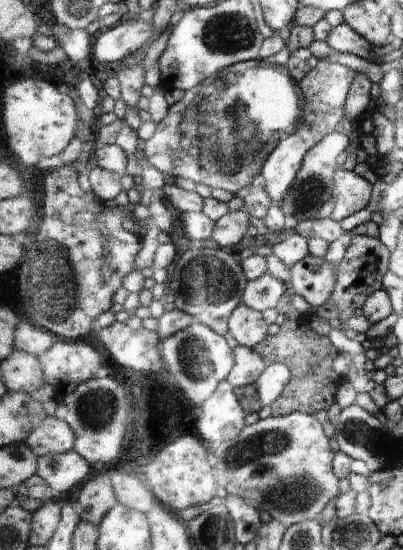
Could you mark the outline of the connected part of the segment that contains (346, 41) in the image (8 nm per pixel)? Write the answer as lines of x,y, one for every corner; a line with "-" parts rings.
344,23
336,27
328,42
337,52
350,52
360,56
365,61
374,61
373,51
379,51
377,47
362,37
351,25

